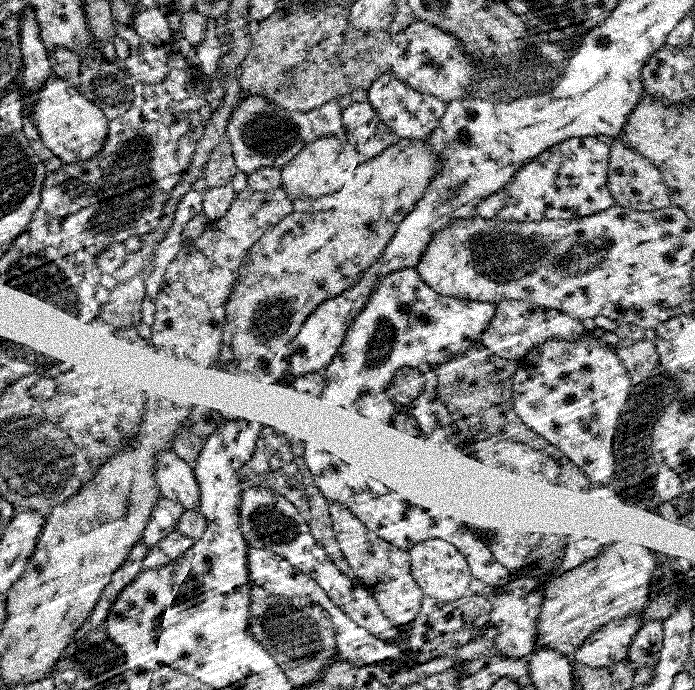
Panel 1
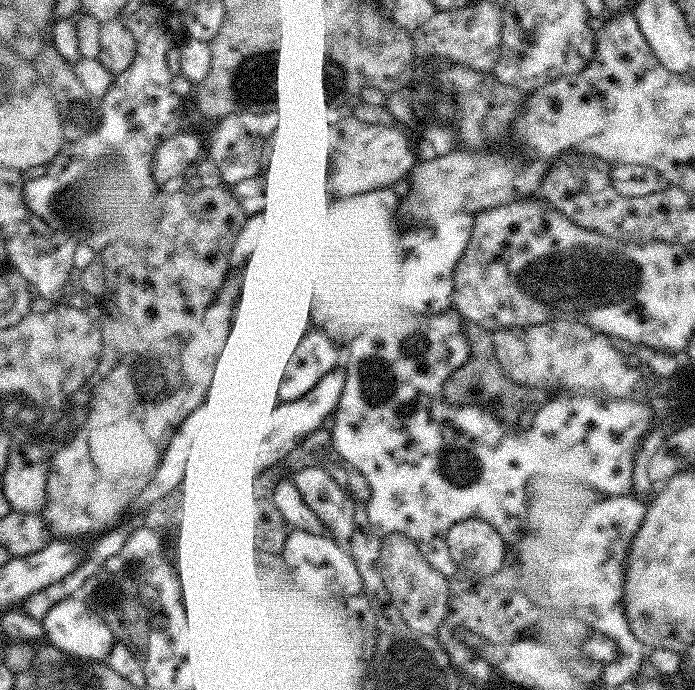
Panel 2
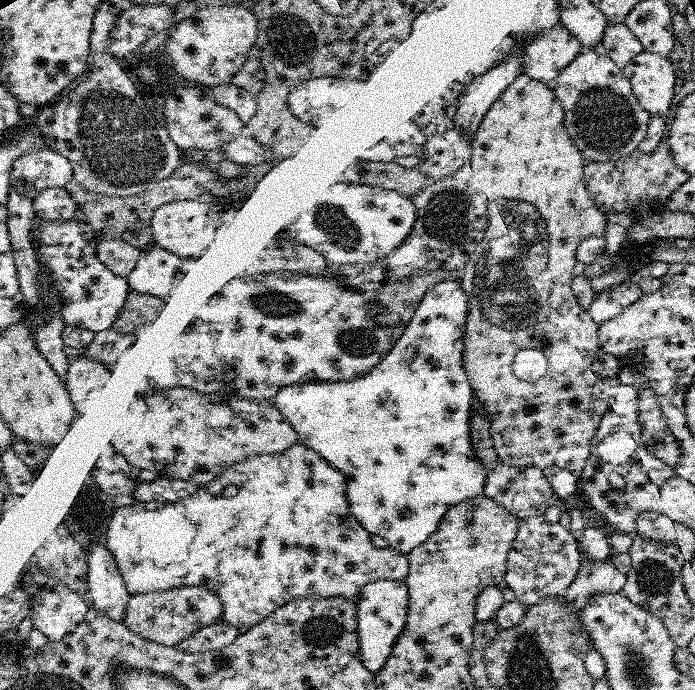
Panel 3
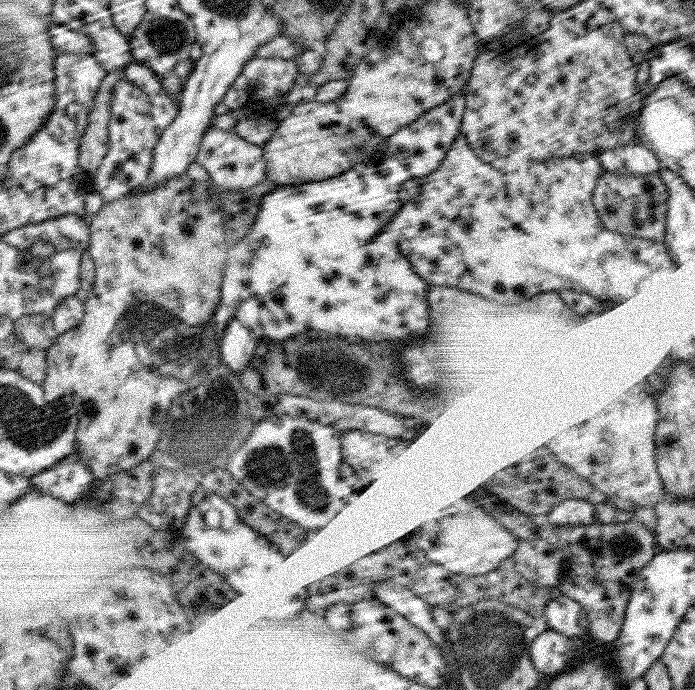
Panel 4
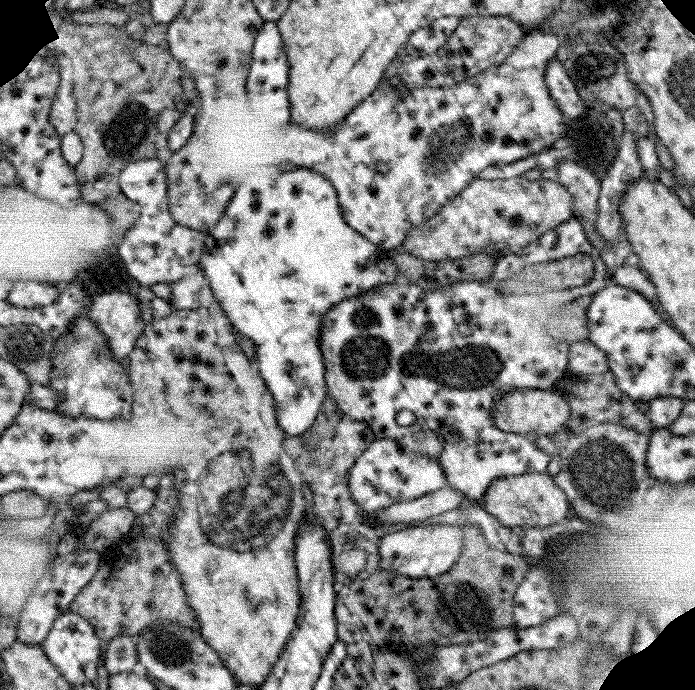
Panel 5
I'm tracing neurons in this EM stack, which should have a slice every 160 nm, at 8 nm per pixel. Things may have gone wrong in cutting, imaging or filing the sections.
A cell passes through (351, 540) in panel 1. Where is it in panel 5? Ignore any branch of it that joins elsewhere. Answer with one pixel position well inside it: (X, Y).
(533, 499)

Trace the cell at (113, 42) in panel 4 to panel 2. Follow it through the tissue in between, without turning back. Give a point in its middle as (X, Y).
(88, 29)

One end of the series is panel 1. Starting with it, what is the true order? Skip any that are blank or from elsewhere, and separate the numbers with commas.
1, 2, 5, 3, 4

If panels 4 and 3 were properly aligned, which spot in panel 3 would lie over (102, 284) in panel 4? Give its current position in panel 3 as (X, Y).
(563, 283)

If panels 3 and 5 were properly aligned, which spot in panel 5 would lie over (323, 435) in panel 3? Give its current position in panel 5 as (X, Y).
(371, 254)

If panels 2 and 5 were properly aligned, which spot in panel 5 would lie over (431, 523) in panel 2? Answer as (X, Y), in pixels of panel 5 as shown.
(494, 431)

